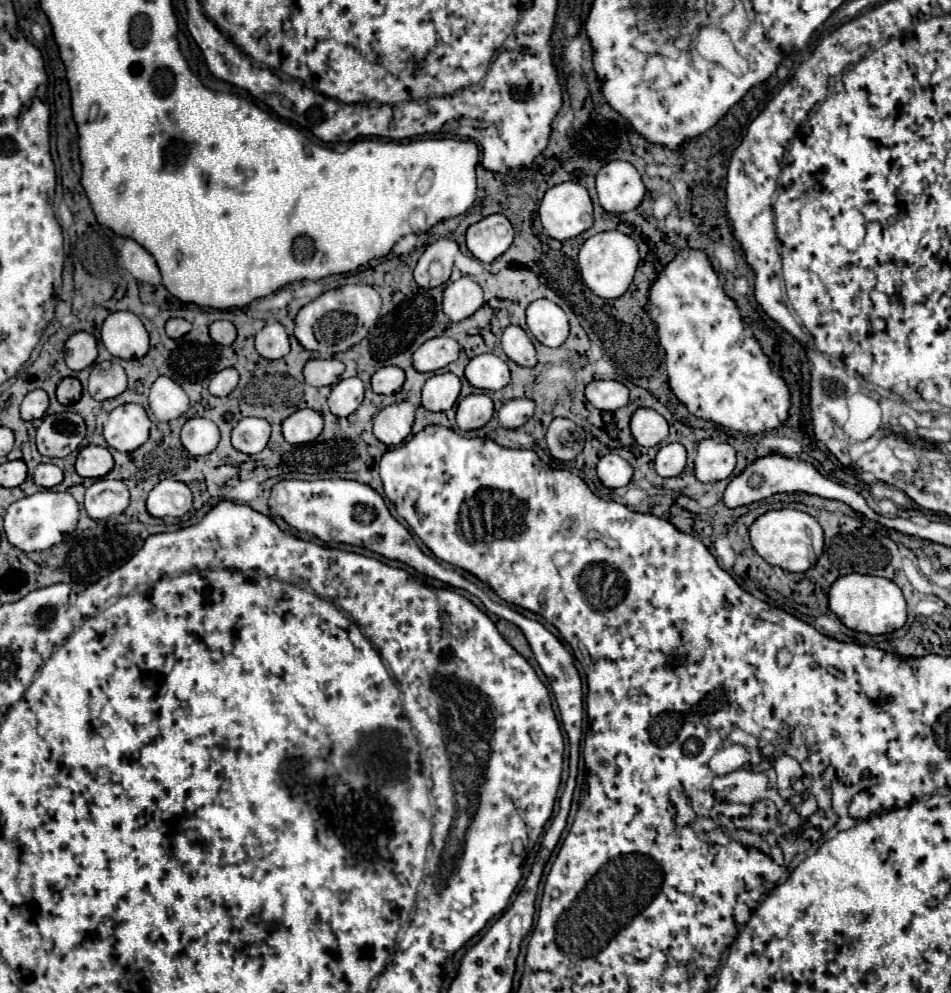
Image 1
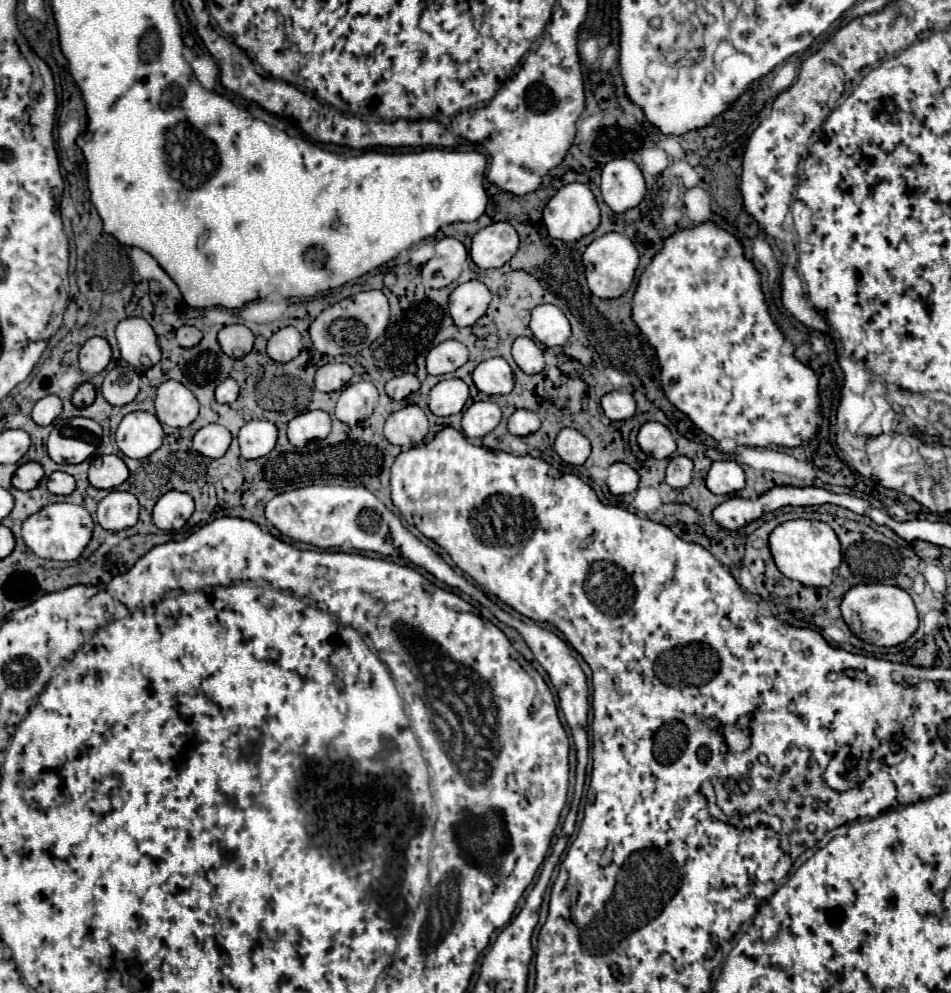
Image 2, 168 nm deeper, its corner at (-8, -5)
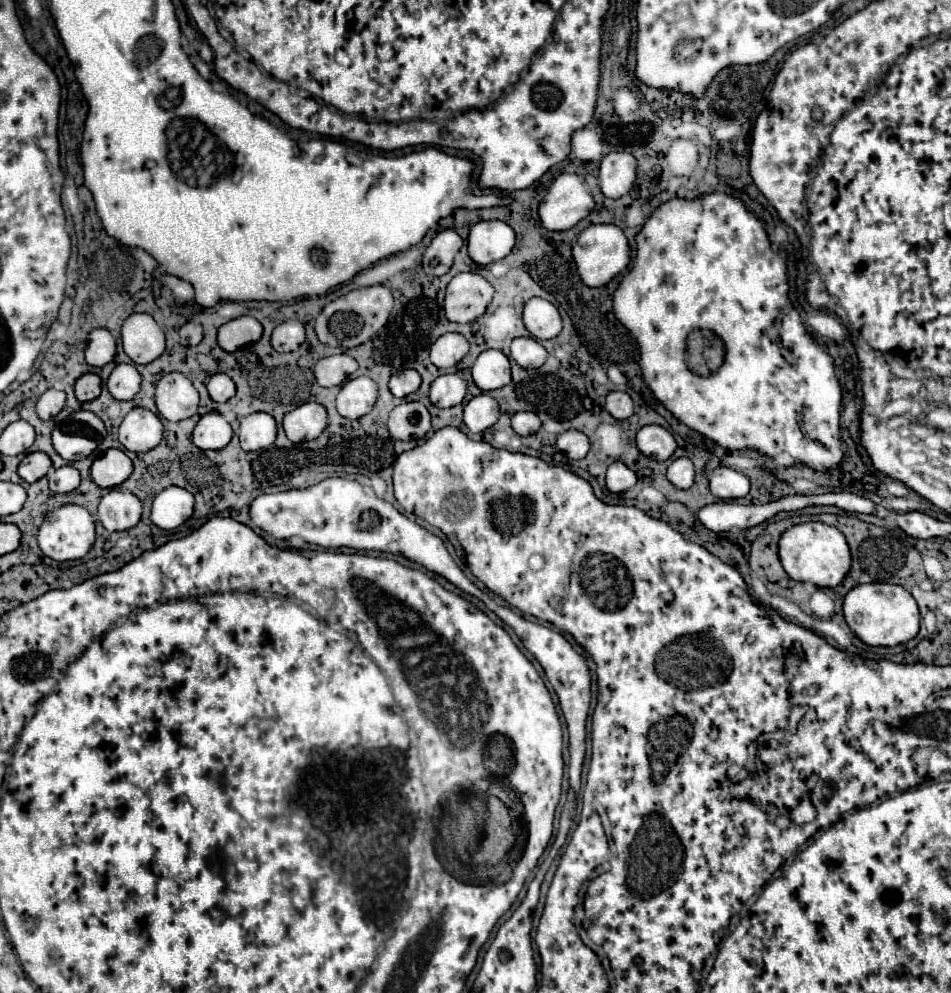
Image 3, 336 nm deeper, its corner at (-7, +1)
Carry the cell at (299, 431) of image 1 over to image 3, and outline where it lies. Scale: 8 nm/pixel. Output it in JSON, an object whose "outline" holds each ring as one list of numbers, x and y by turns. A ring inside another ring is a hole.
{"outline":[[318,402,296,406,284,416,284,432,294,444,318,438,326,428,326,408]]}

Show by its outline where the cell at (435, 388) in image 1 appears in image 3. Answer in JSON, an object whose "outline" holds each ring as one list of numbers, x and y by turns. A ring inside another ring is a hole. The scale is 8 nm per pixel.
{"outline":[[458,374,438,376,430,386,430,402,438,408,452,408,462,404,466,396,466,382]]}

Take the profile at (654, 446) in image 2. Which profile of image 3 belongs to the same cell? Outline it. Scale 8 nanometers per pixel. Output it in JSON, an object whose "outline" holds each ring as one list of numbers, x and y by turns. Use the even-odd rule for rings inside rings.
{"outline":[[656,424,640,428,640,432,636,434,636,444,638,450,652,460,668,460,678,448,674,436]]}

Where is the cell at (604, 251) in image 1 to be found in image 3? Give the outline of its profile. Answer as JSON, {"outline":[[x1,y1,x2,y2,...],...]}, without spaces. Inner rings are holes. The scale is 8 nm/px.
{"outline":[[598,224,598,226,588,226,582,230,572,244,572,258,576,262,576,270,582,278,584,284,588,286,604,286,608,284,616,274,620,274,628,262,630,262,630,246,624,236,624,232,614,226,614,224]]}

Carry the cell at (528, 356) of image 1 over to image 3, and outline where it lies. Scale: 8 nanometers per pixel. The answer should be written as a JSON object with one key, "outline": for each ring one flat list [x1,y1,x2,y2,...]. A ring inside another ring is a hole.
{"outline":[[516,338,512,342,512,360,520,368,526,368,526,370,540,368,546,362,546,356,548,356,548,352,534,338]]}

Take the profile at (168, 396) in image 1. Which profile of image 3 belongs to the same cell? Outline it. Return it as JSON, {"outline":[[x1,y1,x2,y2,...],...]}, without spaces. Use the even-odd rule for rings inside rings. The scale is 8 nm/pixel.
{"outline":[[164,374,156,386,156,406,166,420,190,418,198,408,198,390,184,374]]}

